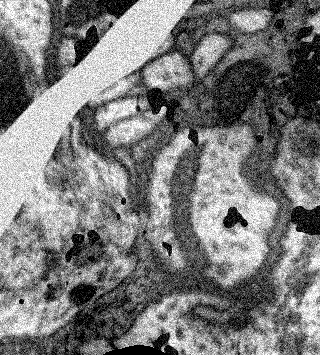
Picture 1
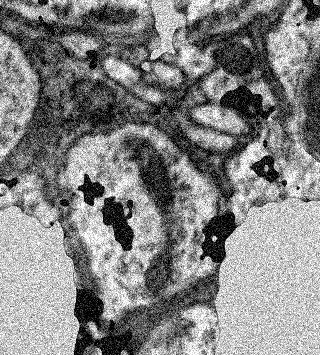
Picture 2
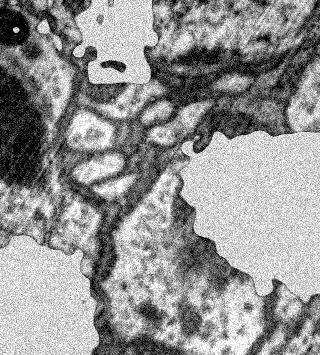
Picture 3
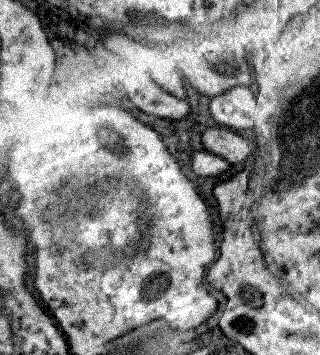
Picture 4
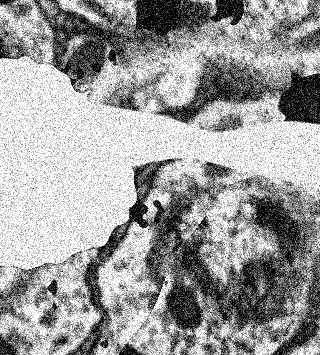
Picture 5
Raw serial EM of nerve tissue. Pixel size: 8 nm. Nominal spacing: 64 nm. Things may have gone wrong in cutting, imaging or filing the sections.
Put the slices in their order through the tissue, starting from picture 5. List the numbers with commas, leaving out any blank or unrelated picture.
5, 4, 3, 2, 1

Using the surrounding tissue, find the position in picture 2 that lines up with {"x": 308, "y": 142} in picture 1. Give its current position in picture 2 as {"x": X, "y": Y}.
{"x": 25, "y": 183}

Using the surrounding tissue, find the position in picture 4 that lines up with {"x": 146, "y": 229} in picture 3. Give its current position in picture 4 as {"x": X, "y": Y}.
{"x": 165, "y": 197}

